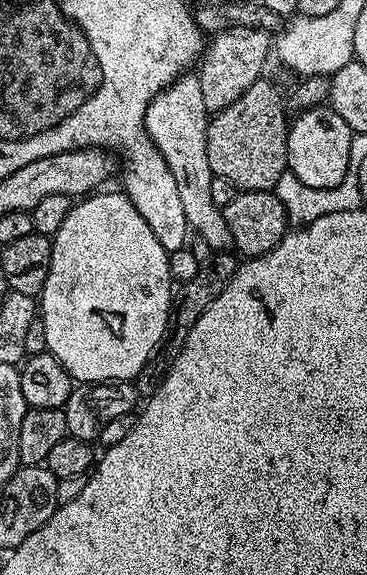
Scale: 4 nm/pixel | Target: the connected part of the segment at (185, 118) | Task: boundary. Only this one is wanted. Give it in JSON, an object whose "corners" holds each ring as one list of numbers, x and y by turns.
{"corners":[[187,72,166,87,148,104,144,126,149,140,159,150,167,168,178,183,178,195,185,211,189,229,204,240,213,253,236,252,233,235,226,226,221,207,212,200,211,187,215,178,210,170,209,155,206,153,206,134,210,113,205,108,201,82,197,75]]}

